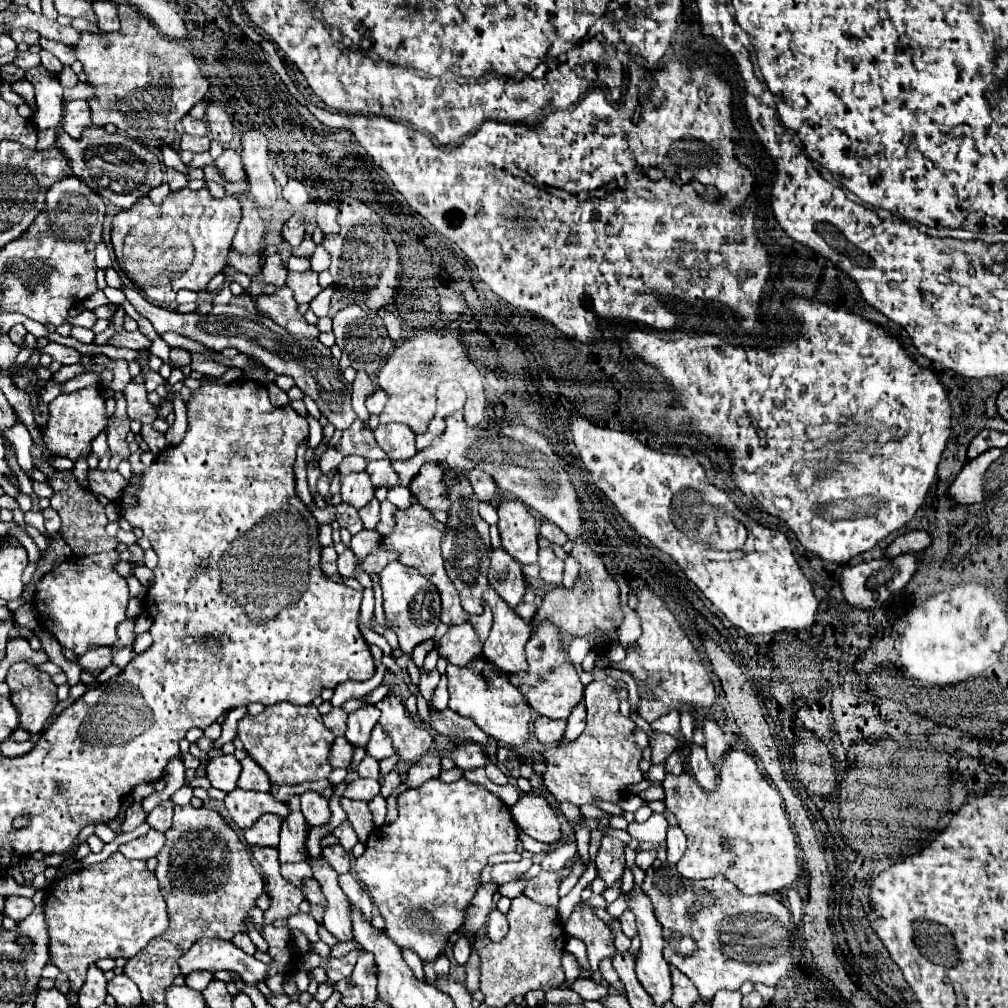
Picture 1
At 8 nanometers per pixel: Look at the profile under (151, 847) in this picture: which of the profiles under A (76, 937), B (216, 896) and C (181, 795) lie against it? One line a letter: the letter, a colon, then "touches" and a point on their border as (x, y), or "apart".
A: touches (130, 858)
B: touches (162, 846)
C: apart

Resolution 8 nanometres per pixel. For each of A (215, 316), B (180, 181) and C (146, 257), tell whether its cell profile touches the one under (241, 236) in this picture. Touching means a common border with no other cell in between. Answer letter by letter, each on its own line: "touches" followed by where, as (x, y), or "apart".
A: apart
B: apart
C: touches (239, 221)

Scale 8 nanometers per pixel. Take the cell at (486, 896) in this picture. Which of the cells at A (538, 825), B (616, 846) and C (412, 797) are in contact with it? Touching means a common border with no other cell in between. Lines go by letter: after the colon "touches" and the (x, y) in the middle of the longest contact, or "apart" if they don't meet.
A: apart
B: apart
C: touches (469, 905)

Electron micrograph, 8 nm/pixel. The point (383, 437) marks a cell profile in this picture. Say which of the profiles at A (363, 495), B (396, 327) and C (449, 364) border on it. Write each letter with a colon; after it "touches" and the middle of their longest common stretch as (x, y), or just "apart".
A: apart
B: apart
C: touches (402, 423)

